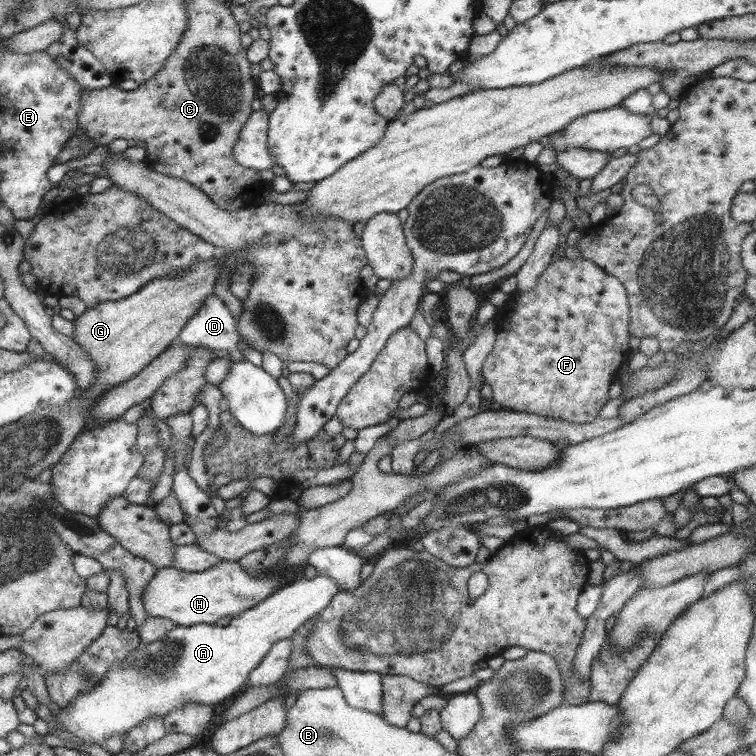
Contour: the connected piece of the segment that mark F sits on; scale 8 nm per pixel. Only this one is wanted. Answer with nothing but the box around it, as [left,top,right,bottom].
[482,257,632,424]

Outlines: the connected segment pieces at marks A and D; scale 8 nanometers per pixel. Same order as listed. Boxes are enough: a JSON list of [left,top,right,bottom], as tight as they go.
[[53,574,339,747],[177,294,245,362]]

